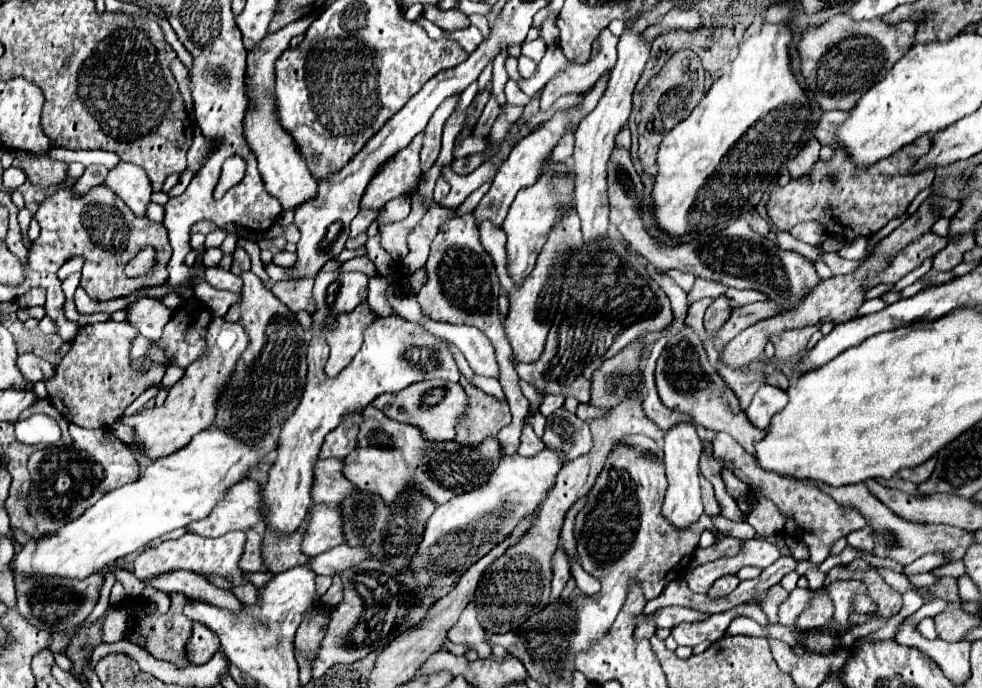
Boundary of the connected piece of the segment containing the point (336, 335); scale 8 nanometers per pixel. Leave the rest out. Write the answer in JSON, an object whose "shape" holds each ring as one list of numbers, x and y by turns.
{"shape":[[362,301,358,309,338,316,336,325,326,332,326,339,330,345,330,355,325,366,328,377,336,377,352,361,352,357,362,345,366,327,372,321,376,321,376,317,378,315,370,309,368,301]]}

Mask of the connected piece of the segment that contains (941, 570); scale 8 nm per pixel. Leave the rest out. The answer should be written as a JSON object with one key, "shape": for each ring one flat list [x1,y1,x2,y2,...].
{"shape":[[954,561,954,563,948,563,946,567,938,567,938,569,934,569,932,573,934,573,934,575,938,575,938,577,952,575,952,577,956,577,956,579,958,579,958,577,962,577,962,575,966,575,962,561]]}

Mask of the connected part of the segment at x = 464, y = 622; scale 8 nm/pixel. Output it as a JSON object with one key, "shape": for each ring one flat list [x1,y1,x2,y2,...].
{"shape":[[470,603,468,609,462,613,462,617,454,625,452,633,448,633,448,639,452,643,470,645,478,653,478,657,482,657,482,659,488,659,492,655,490,645,486,643,486,633,484,633,482,625,476,619,476,607,474,607,474,603]]}

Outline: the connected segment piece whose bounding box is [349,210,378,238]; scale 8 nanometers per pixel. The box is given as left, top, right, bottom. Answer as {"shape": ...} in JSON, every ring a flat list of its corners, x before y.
{"shape":[[378,210,360,211,358,215,353,219,350,225,349,238,354,238,366,232,369,225,376,219,377,216,378,216]]}

